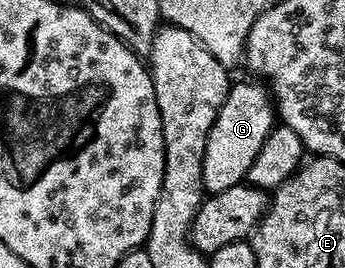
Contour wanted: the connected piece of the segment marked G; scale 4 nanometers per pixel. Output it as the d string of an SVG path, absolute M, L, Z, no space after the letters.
M236 82L232 86L213 121L213 129L209 129L205 161L201 165L204 192L216 195L244 182L247 171L276 126L277 112L270 90L262 82L251 82L255 83Z

